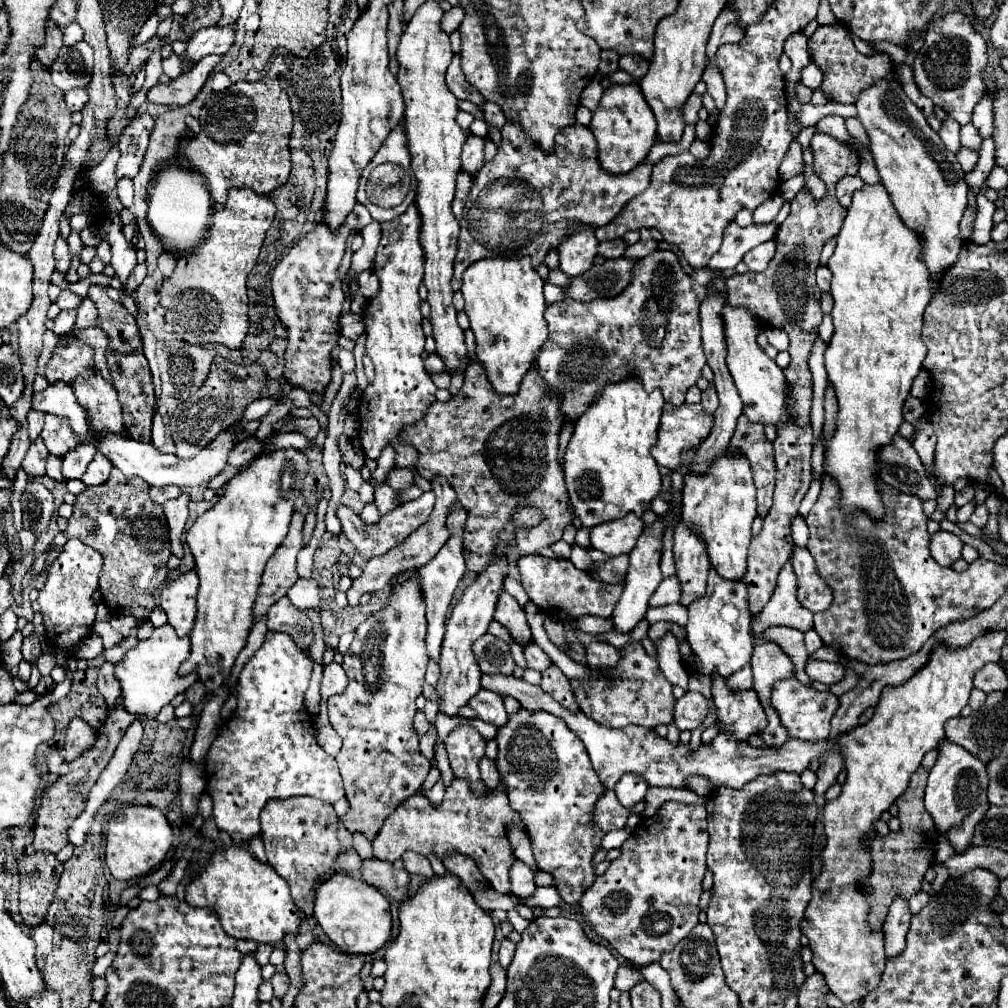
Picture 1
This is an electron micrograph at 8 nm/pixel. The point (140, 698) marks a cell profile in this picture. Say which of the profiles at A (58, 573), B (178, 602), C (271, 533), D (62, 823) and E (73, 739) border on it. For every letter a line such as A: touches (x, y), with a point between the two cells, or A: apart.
A: apart
B: touches (176, 632)
C: touches (185, 661)
D: touches (126, 708)
E: apart

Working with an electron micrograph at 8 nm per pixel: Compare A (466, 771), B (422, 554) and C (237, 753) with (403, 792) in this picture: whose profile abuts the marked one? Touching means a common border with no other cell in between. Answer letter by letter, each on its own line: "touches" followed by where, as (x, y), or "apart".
A: apart
B: touches (406, 570)
C: touches (340, 776)

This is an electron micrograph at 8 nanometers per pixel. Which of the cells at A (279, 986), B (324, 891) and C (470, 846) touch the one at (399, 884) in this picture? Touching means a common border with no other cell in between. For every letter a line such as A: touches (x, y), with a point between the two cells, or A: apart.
A: apart
B: touches (376, 888)
C: touches (383, 859)

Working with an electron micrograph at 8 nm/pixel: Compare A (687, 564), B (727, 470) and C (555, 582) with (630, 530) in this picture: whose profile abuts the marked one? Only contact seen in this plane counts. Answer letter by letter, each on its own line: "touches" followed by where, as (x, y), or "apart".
A: apart
B: apart
C: apart

